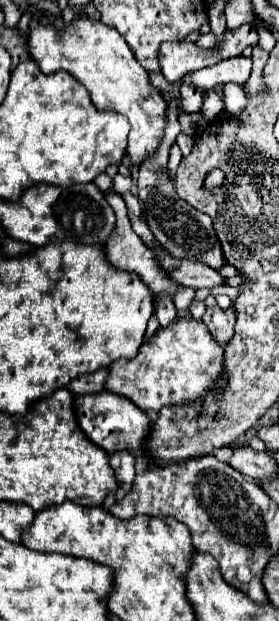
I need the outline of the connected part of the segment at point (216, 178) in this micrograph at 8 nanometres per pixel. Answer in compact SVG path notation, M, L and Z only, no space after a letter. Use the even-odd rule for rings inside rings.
M218 168L210 170L210 172L206 174L204 188L206 188L208 192L212 192L212 190L222 190L222 186L228 186L228 182L226 182L226 174L224 174L222 170L218 170Z

